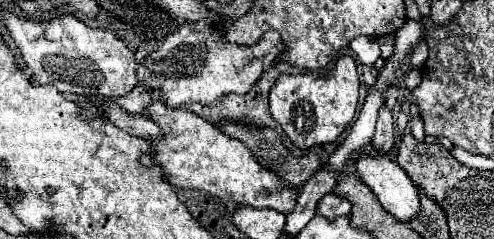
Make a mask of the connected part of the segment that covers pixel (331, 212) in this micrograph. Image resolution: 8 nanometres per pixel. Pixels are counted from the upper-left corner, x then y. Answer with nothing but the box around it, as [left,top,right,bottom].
[318,193,350,219]

